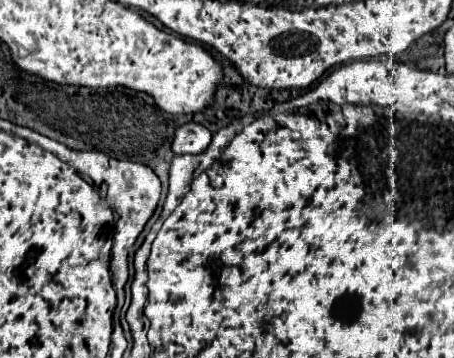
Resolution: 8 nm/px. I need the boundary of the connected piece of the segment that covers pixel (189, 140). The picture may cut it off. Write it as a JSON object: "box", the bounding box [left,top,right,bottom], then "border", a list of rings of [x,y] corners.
{"box":[173,121,211,155],"border":[[[189,121],[189,123],[181,125],[181,127],[175,131],[173,153],[177,153],[177,155],[203,153],[209,143],[211,143],[211,131],[209,131],[207,127],[203,127],[201,123]]]}

